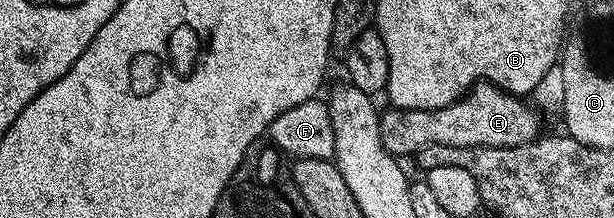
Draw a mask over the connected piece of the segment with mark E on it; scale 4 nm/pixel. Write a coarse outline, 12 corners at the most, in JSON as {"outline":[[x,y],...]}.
{"outline":[[486,82],[449,106],[388,107],[389,155],[425,146],[521,146],[540,135],[526,99]]}

